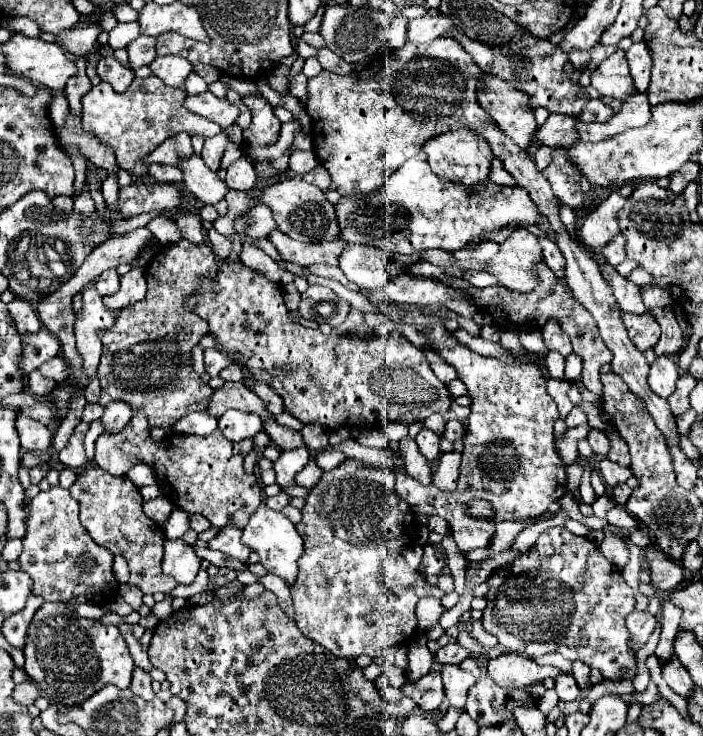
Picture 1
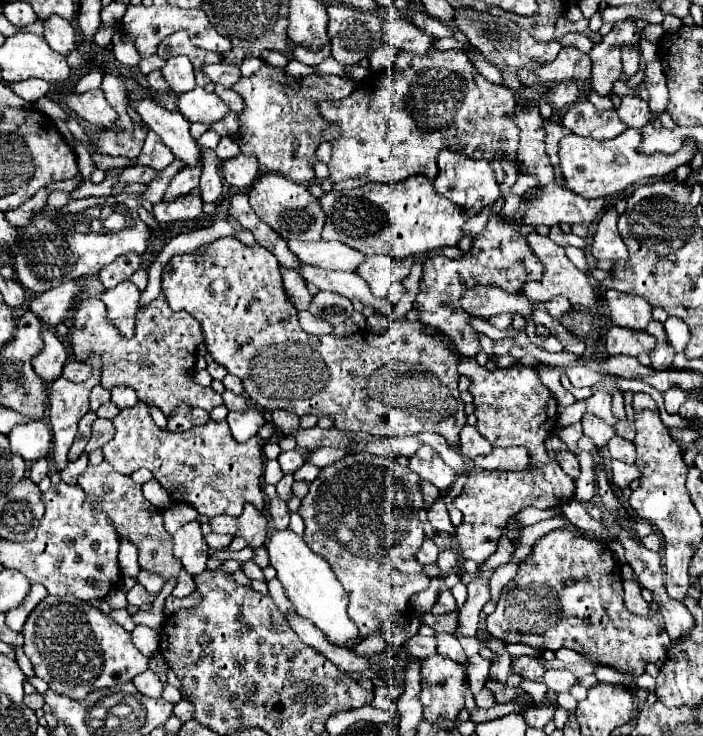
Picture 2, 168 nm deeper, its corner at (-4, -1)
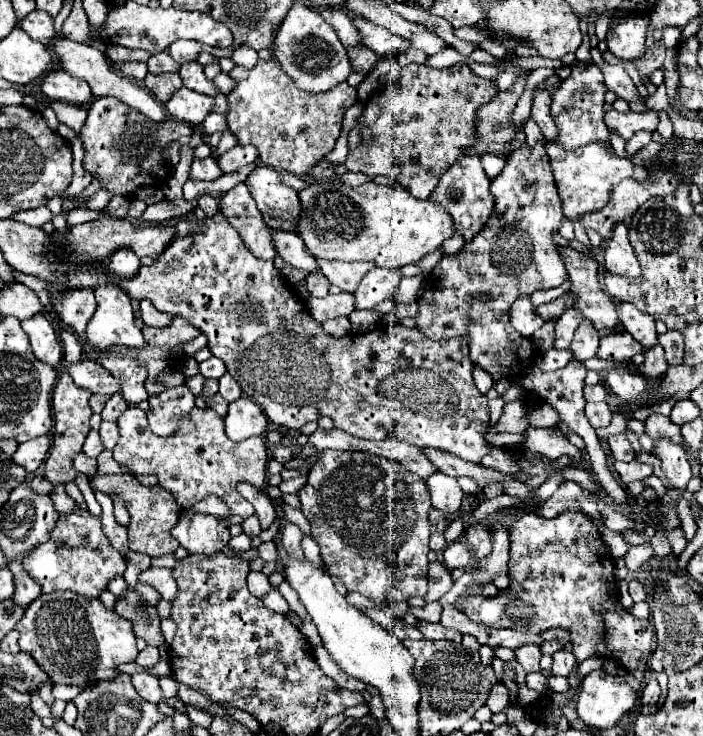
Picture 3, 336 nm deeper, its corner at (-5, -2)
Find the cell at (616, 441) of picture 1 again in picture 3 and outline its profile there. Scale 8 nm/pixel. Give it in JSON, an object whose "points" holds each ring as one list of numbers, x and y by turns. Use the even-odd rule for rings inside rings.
{"points":[[624,433,610,435,608,445,610,445,610,453,612,453,612,457,616,461,634,461,632,445,630,445,630,441,628,441,628,437]]}

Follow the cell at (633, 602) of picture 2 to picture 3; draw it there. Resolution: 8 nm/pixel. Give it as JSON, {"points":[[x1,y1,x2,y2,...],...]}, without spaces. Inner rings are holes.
{"points":[[630,581,630,585,628,585,628,593,630,593,630,597,634,599,634,601,646,601,646,587,640,583,640,581]]}

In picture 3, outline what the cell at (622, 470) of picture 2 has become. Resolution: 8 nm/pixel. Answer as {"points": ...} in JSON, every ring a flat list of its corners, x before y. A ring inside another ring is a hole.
{"points":[[616,461,614,471,620,477,620,483,628,485,632,481,644,481,648,475,652,475,652,465,646,465,640,461,630,461,630,463]]}

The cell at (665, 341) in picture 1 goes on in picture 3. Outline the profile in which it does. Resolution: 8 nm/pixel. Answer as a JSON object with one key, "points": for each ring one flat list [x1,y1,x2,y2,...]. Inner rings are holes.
{"points":[[656,345,656,347,652,347,650,351,646,351,646,359,644,359,644,363,638,367,638,371,640,371,642,375,646,375,646,377,656,379,656,377,660,377,660,373,664,373,666,367,668,367,668,365,666,365,666,359,664,359,664,349,662,349,660,345]]}

